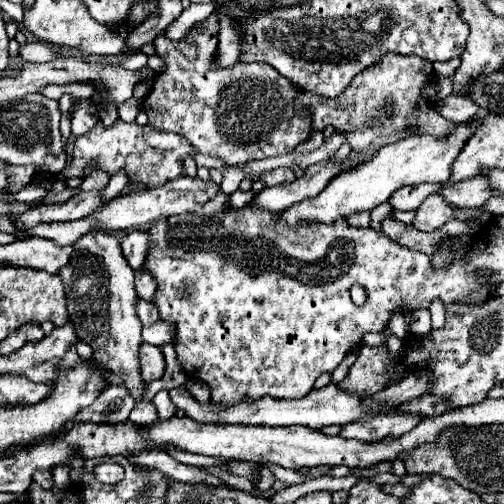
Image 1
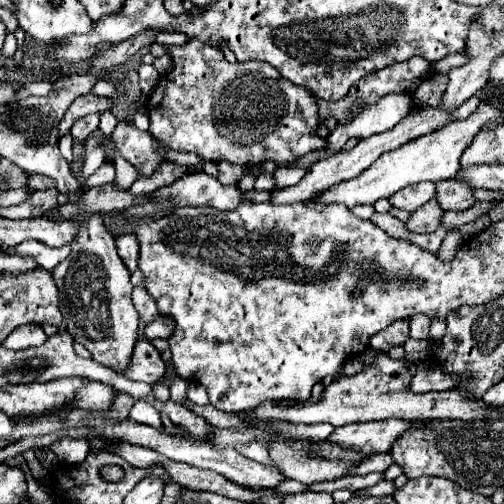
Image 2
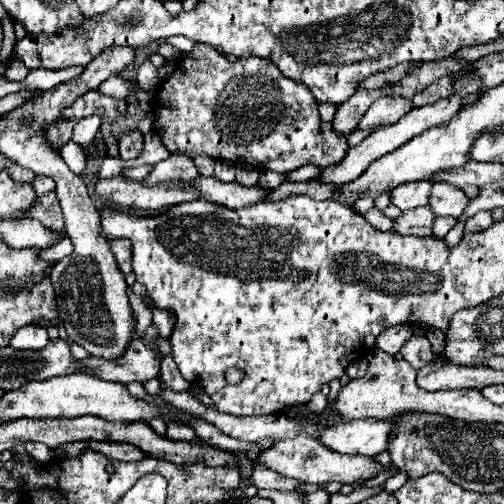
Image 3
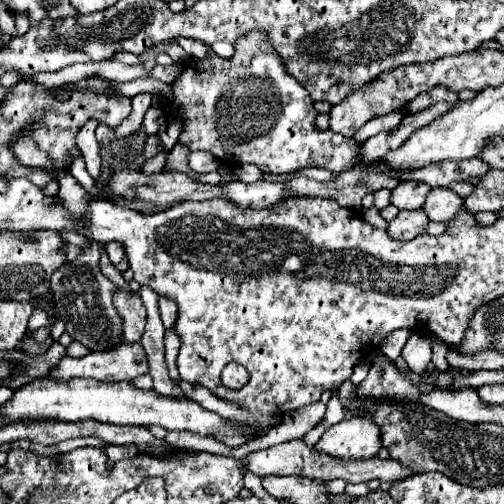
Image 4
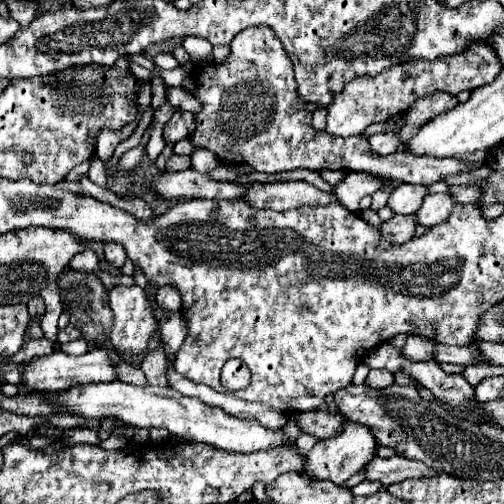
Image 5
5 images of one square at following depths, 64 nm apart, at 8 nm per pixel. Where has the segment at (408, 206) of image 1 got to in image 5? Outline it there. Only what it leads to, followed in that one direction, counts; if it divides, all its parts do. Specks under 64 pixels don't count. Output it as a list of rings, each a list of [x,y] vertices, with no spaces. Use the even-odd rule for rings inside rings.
[[[402,184],[390,194],[388,208],[394,214],[414,214],[420,208],[420,202],[424,200],[424,196],[426,196],[426,188],[424,186]]]

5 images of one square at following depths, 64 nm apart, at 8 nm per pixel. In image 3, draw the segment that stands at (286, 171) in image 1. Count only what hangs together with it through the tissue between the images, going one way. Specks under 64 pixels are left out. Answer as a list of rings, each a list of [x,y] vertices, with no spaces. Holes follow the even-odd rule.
[[[302,166],[302,168],[296,168],[294,172],[286,174],[286,180],[292,180],[292,182],[304,182],[304,180],[312,180],[320,174],[320,168],[316,166]]]

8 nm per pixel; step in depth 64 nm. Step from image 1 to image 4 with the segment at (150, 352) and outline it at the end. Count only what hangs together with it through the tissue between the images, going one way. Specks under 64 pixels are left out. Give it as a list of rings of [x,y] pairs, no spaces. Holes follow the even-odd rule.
[[[116,344],[116,348],[100,350],[100,352],[88,352],[84,358],[70,358],[64,356],[52,372],[48,372],[48,378],[52,380],[72,380],[72,378],[88,378],[88,380],[100,380],[100,382],[130,382],[132,378],[146,374],[148,364],[146,364],[146,352],[140,344]]]

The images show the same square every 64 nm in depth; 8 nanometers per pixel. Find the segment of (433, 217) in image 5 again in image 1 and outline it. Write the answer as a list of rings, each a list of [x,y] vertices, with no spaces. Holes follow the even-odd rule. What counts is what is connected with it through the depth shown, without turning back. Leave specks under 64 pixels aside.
[[[480,176],[472,180],[462,180],[460,184],[442,186],[440,194],[452,208],[478,208],[492,196],[488,182]]]

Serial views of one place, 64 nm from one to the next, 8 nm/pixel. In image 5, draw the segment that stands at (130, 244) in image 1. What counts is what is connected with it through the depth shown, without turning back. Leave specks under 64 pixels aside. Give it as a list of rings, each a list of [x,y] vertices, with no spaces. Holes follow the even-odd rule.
[[[106,242],[104,244],[104,260],[108,264],[112,264],[114,268],[122,268],[122,264],[126,262],[126,252],[122,244],[114,244],[114,242]]]

